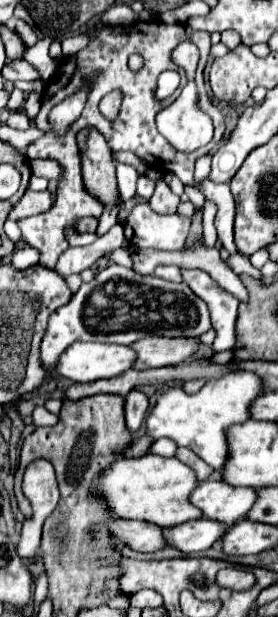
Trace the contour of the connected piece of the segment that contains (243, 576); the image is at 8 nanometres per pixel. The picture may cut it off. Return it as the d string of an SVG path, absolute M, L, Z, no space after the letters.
M221 569L219 575L217 575L217 583L221 587L227 587L227 589L235 589L235 591L241 591L241 589L249 589L255 579L251 573L247 571L239 571L239 569Z

